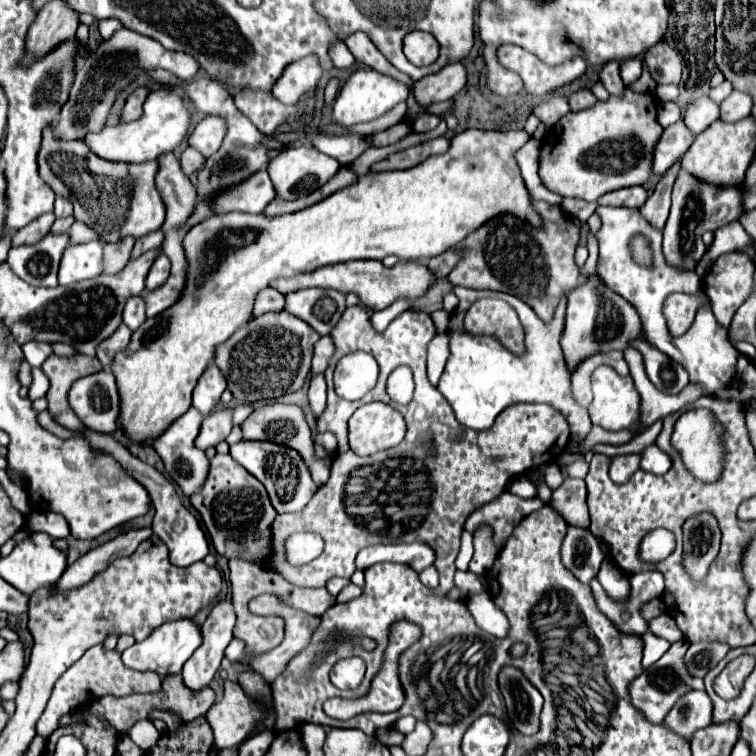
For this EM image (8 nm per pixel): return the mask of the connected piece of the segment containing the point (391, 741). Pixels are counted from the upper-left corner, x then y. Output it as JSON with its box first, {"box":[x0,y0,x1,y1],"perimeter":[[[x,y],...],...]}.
{"box":[376,728,404,746],"perimeter":[[[382,728],[380,732],[376,732],[376,738],[384,744],[384,746],[400,746],[404,742],[404,734],[400,734],[394,728]]]}

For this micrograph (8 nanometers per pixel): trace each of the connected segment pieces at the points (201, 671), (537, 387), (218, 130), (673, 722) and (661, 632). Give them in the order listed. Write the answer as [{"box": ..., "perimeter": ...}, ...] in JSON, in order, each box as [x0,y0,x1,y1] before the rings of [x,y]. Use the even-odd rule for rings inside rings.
[{"box":[182,600,236,690],"perimeter":[[[220,600],[206,622],[202,624],[202,646],[186,660],[182,668],[184,684],[192,690],[200,690],[210,684],[220,668],[224,648],[232,640],[232,630],[236,624],[236,612],[230,600]]]},{"box":[438,288,592,440],"perimeter":[[[454,288],[456,296],[460,298],[458,308],[452,312],[448,326],[450,336],[450,358],[438,382],[438,390],[454,408],[456,418],[472,428],[472,430],[486,430],[494,424],[496,416],[518,402],[544,402],[554,406],[564,414],[570,424],[570,436],[574,440],[584,440],[590,430],[592,422],[586,408],[578,408],[572,400],[570,392],[570,370],[564,360],[564,352],[560,348],[560,334],[564,330],[564,312],[566,312],[566,296],[562,296],[552,322],[544,322],[536,316],[536,312],[518,300],[516,296],[502,294],[502,292],[484,292],[472,288]],[[486,296],[496,296],[516,308],[518,318],[526,332],[526,352],[514,354],[510,352],[498,338],[494,336],[480,336],[470,334],[464,330],[464,312],[478,300]]]},{"box":[188,116,226,158],"perimeter":[[[206,116],[198,122],[188,138],[188,144],[200,150],[206,158],[214,154],[226,136],[226,120],[222,116]]]},{"box":[664,690,712,740],"perimeter":[[[690,690],[664,718],[664,724],[678,730],[680,736],[690,740],[692,732],[712,724],[712,700],[706,690]]]},{"box":[648,614,684,642],"perimeter":[[[660,614],[658,618],[650,620],[650,622],[648,622],[648,630],[650,630],[652,634],[668,640],[668,642],[678,642],[678,640],[684,638],[684,634],[680,632],[676,620],[672,620],[672,616],[668,616],[668,614]]]}]

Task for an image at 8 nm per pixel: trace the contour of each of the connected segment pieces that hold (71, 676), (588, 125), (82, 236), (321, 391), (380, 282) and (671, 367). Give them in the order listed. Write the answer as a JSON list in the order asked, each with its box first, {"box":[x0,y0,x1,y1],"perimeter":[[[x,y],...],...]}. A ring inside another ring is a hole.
[{"box":[36,644,160,736],"perimeter":[[[103,644],[92,646],[55,682],[46,708],[36,724],[36,732],[38,736],[50,736],[60,726],[60,716],[73,712],[83,701],[86,701],[85,693],[88,693],[88,700],[96,700],[106,694],[128,696],[134,692],[156,692],[158,688],[160,688],[160,676],[156,672],[132,670],[124,666],[116,650],[105,652]]]},{"box":[540,90,664,202],"perimeter":[[[624,90],[624,96],[610,96],[592,108],[568,112],[552,126],[540,148],[540,178],[550,192],[574,196],[586,202],[630,186],[644,186],[652,178],[654,148],[664,132],[656,120],[658,102],[654,94]]]},{"box":[70,222,100,244],"perimeter":[[[74,222],[70,228],[70,242],[82,244],[82,242],[90,242],[90,240],[100,240],[100,234],[82,222]]]},{"box":[308,374,326,420],"perimeter":[[[322,374],[310,380],[308,402],[310,402],[310,408],[312,408],[314,418],[318,420],[320,414],[326,410],[326,382],[324,382],[324,376]]]},{"box":[272,260,434,310],"perimeter":[[[354,260],[348,264],[330,264],[328,268],[318,268],[316,272],[310,272],[308,276],[294,276],[292,280],[276,280],[276,284],[272,286],[284,294],[290,294],[302,288],[312,288],[312,286],[336,288],[342,292],[358,292],[362,306],[372,310],[384,310],[402,296],[412,300],[418,296],[424,296],[432,282],[434,282],[432,272],[428,272],[428,268],[420,262],[406,262],[406,264],[398,262],[396,266],[386,268],[382,262],[376,262],[376,260]]]},{"box":[630,340,688,394],"perimeter":[[[636,340],[636,344],[630,346],[642,352],[646,374],[660,392],[680,394],[680,390],[688,386],[688,372],[674,360],[668,360],[668,356],[664,356],[660,350],[654,350],[646,340]]]}]

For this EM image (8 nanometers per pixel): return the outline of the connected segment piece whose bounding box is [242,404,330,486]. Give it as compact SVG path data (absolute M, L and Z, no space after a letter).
M266 404L258 410L254 410L242 424L242 434L244 434L244 440L272 440L276 444L284 444L284 446L290 446L290 448L296 448L304 460L308 460L308 466L310 466L310 472L312 472L312 480L316 482L316 486L322 486L326 480L328 480L328 474L330 470L314 456L314 450L312 450L312 432L304 420L304 414L298 406L294 404Z

